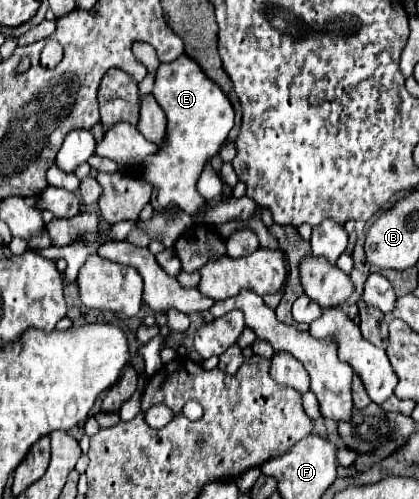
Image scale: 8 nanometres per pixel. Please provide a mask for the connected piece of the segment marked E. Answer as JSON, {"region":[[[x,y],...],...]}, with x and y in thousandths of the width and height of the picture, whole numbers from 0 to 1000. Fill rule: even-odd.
{"region":[[[446,110],[379,130],[365,194],[399,230],[399,267],[389,287],[379,287],[375,307],[332,331],[332,355],[375,379],[375,407],[384,419],[427,415],[432,423],[465,431],[484,411],[484,399],[465,383],[465,367],[556,259],[556,214],[542,190]]]}

